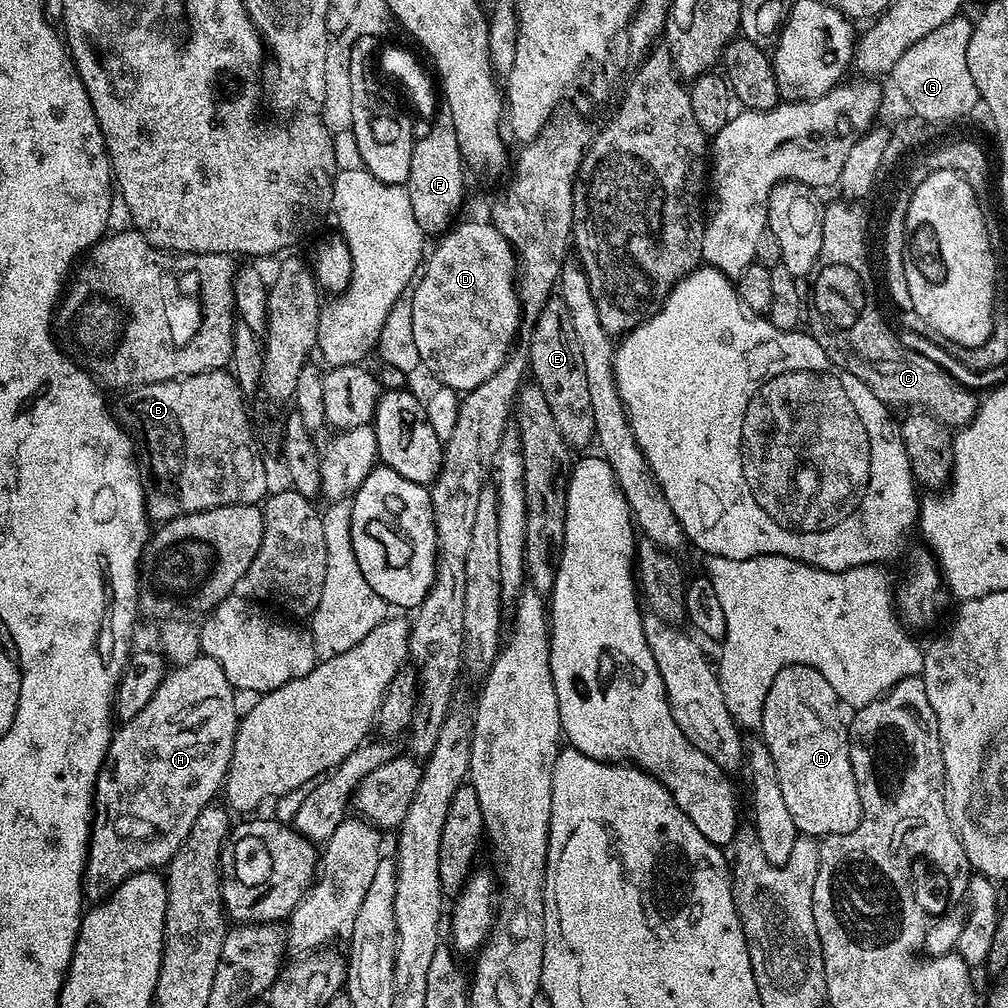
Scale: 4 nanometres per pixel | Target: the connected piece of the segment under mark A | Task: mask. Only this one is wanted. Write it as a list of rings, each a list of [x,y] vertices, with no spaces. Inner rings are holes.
[[[788,664],[778,670],[774,682],[770,682],[770,690],[762,706],[758,732],[774,758],[782,798],[786,798],[797,833],[813,838],[850,834],[861,814],[856,775],[850,762],[848,724],[840,717],[840,711],[842,708],[834,694],[834,686],[830,686],[819,670],[805,664]]]

